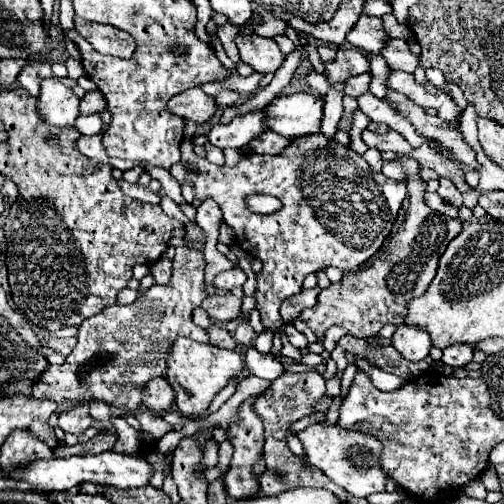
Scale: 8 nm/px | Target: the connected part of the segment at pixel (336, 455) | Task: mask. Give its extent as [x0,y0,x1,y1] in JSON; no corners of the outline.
[297,423,387,497]

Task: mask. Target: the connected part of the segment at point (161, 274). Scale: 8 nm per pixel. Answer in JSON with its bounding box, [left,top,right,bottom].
[151,257,171,285]

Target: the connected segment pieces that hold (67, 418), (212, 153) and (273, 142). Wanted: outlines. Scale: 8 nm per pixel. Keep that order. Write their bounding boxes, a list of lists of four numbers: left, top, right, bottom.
[[59,405,91,435],[205,143,223,165],[247,131,289,155]]

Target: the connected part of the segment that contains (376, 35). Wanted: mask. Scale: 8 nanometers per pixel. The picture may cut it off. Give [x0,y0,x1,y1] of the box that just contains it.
[347,15,387,55]

